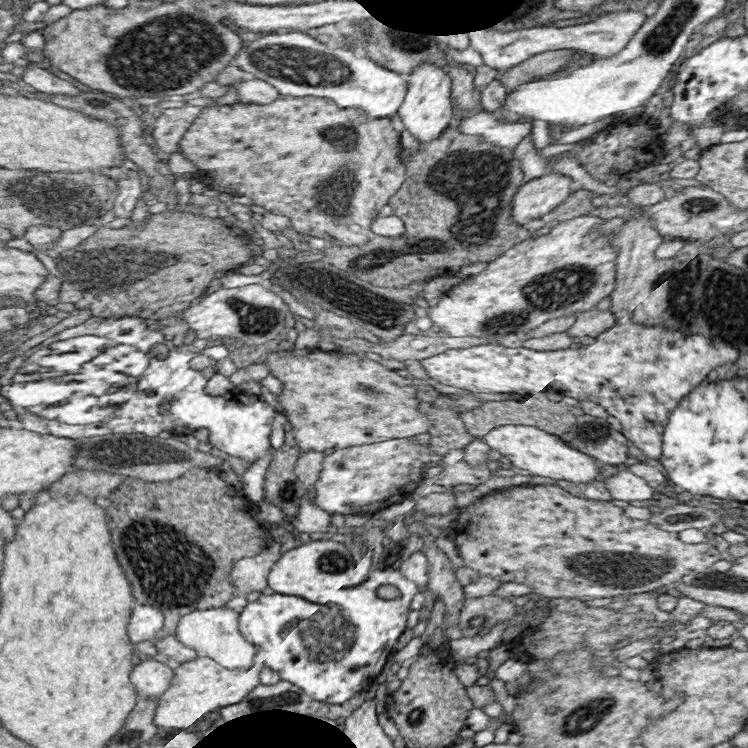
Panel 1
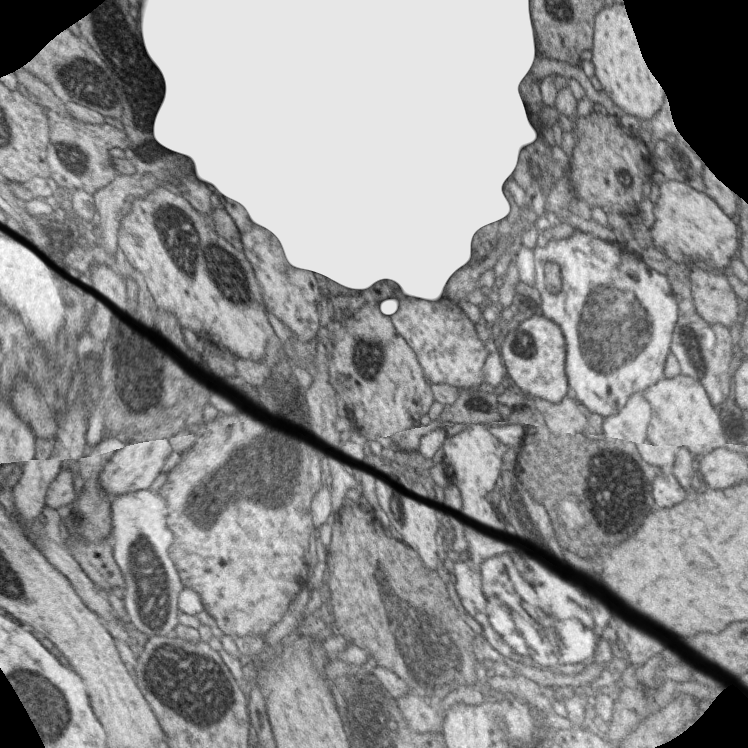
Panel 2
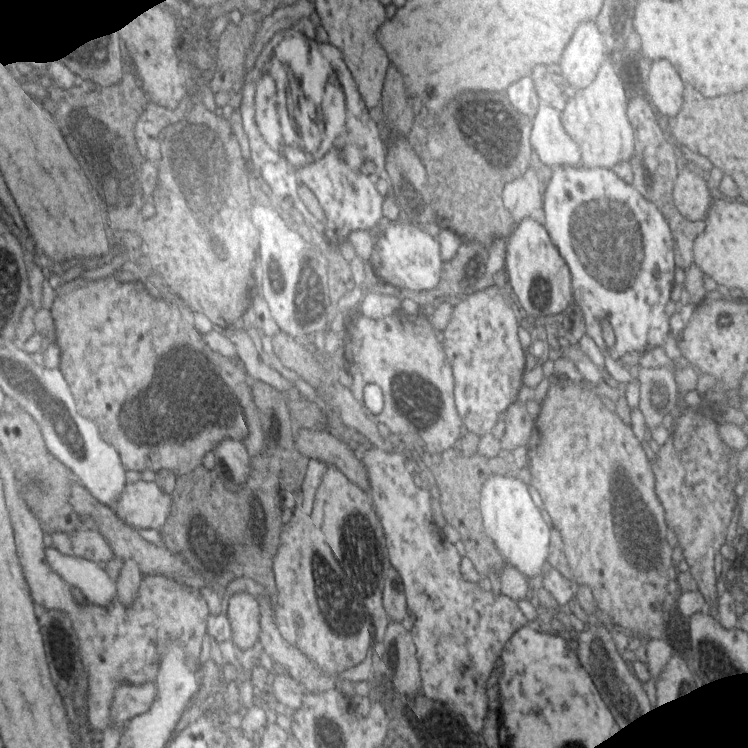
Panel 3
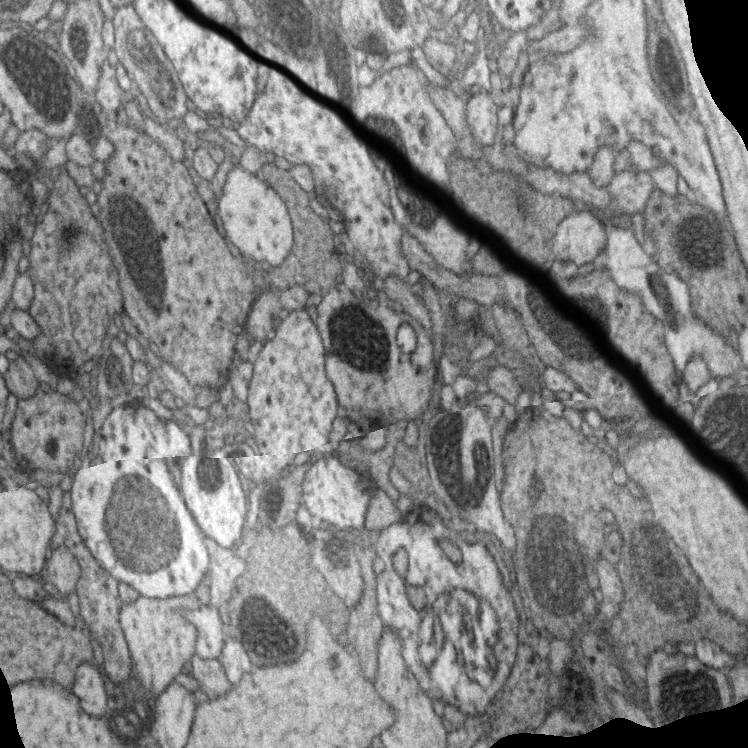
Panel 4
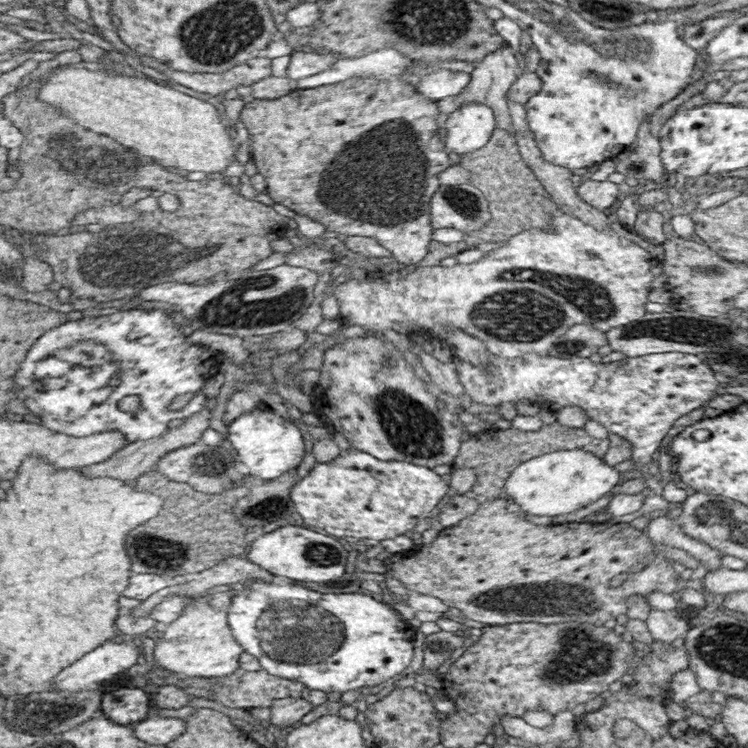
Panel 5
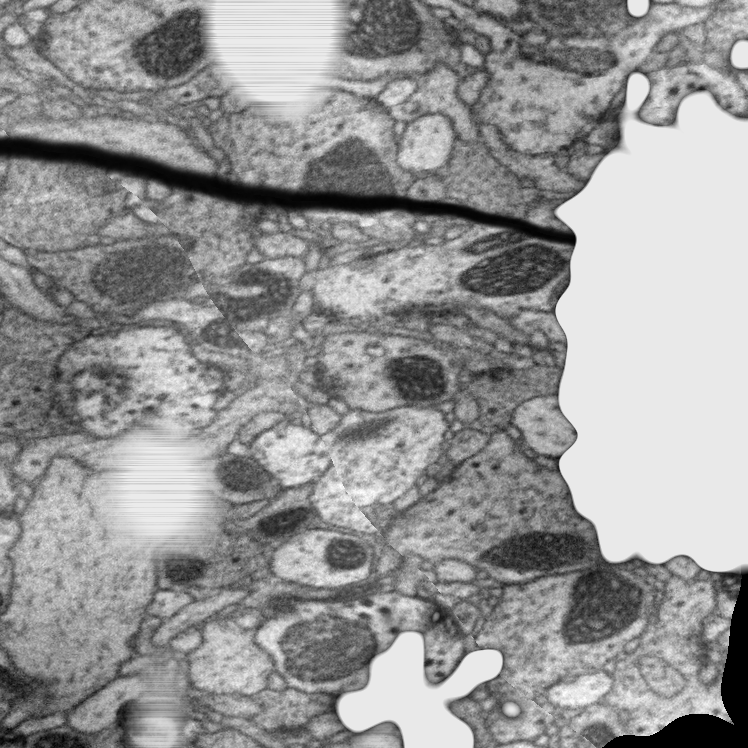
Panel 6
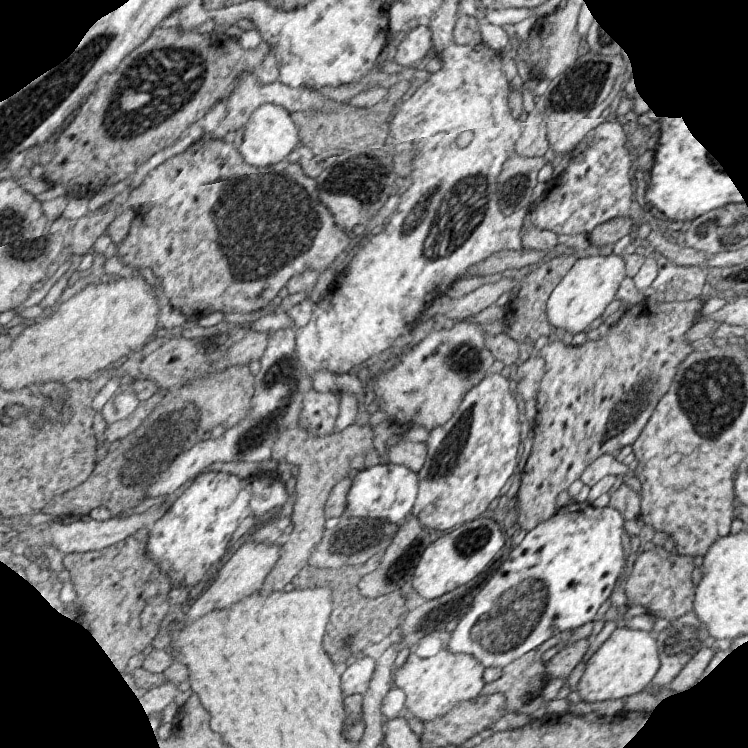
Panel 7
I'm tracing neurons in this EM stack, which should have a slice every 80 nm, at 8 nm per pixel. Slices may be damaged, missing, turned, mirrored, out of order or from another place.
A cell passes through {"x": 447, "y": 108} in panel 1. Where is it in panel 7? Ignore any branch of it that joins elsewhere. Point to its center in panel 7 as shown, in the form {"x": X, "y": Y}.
{"x": 270, "y": 136}

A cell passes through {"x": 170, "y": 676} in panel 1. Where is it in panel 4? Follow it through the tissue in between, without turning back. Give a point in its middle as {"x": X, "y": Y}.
{"x": 174, "y": 707}

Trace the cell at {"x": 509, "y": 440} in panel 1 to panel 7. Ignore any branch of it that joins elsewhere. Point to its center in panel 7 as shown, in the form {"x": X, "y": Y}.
{"x": 589, "y": 286}

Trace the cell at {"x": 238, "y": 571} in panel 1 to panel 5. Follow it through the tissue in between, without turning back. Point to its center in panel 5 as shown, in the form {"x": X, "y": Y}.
{"x": 232, "y": 572}

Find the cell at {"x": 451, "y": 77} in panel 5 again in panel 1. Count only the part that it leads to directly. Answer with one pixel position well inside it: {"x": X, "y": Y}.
{"x": 303, "y": 69}

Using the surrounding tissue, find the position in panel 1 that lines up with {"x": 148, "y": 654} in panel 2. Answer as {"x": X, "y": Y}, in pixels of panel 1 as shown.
{"x": 223, "y": 30}

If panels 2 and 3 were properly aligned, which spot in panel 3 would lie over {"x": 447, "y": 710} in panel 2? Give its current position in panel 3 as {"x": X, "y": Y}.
{"x": 165, "y": 109}

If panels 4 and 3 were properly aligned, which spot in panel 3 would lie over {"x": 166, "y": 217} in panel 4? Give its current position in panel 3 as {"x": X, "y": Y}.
{"x": 602, "y": 539}

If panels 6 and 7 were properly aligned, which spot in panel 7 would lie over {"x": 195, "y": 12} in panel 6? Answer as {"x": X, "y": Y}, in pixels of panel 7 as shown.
{"x": 4, "y": 200}

